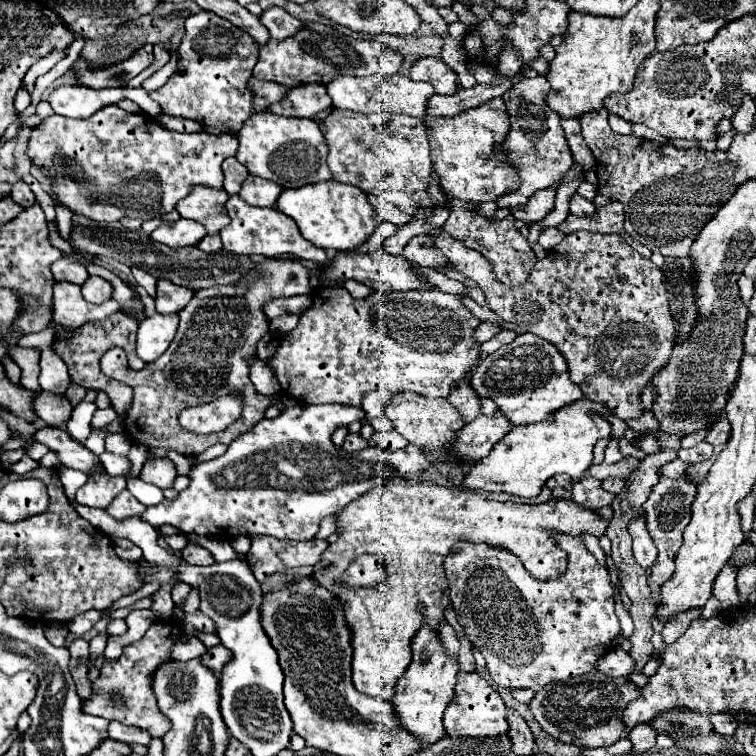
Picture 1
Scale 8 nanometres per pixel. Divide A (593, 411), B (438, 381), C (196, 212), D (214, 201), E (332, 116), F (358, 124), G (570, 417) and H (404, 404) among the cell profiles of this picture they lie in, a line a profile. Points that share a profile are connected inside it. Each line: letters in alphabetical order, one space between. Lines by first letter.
A G
B
C D
E F
H

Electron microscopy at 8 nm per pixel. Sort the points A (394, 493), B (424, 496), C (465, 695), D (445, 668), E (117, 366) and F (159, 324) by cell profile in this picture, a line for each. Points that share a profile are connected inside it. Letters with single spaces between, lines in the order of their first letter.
A B
C
D
E
F

